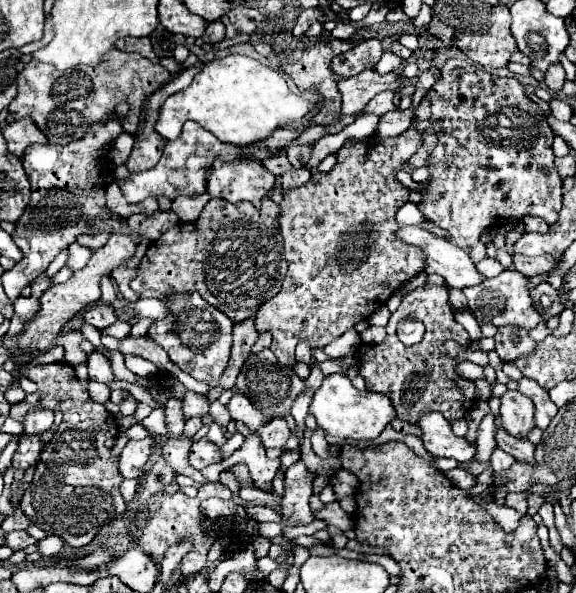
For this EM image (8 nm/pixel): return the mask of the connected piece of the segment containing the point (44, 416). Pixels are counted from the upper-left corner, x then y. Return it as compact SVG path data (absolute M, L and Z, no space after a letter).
M34 407L28 411L26 419L24 419L24 433L30 435L40 435L44 433L48 427L52 427L54 423L54 413L50 409L42 409L42 407Z

